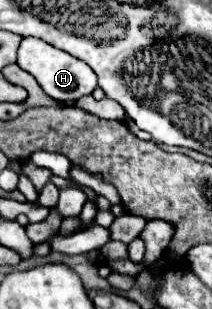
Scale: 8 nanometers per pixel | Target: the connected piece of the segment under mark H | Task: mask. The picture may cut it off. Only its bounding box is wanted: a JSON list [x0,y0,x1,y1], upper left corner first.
[16,37,98,101]

